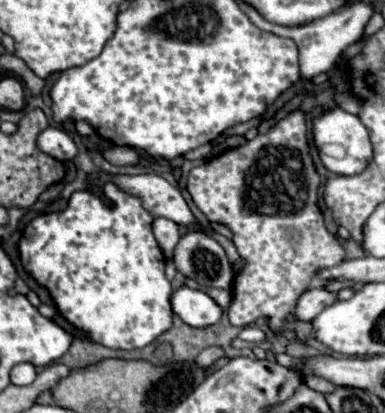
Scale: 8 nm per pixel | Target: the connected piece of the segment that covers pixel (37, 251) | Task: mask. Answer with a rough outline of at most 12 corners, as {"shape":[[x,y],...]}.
{"shape":[[104,185],[32,219],[24,269],[92,341],[172,327],[154,219]]}

